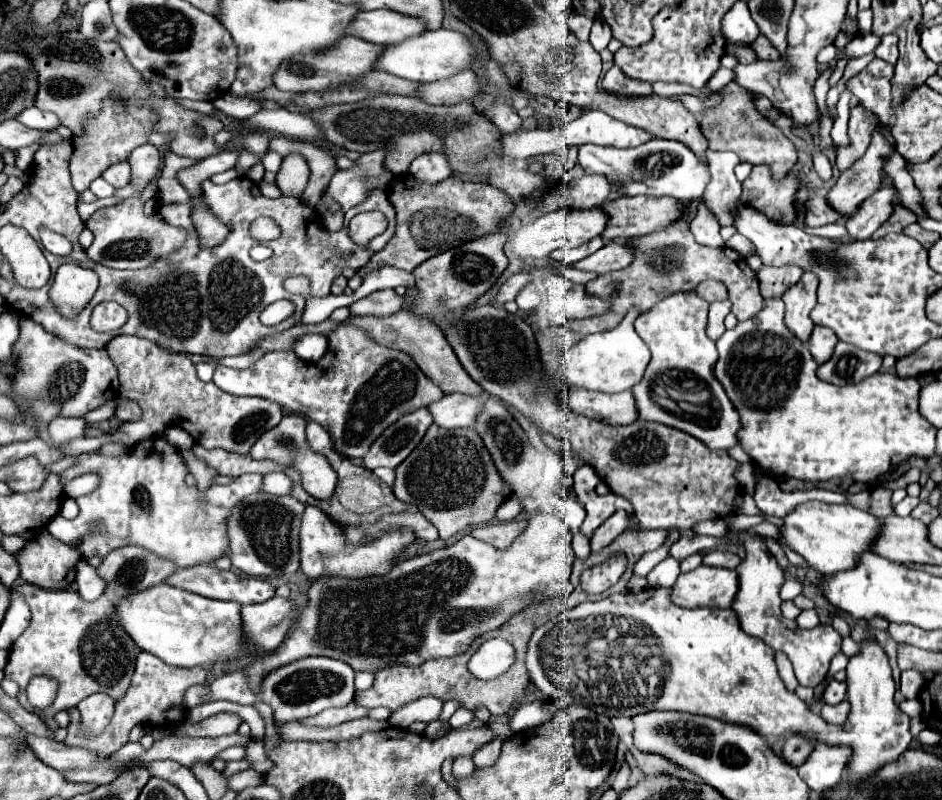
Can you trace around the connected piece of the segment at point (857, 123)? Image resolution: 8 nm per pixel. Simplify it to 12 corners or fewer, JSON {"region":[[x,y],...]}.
{"region":[[861,105],[851,109],[851,145],[835,147],[845,171],[867,151],[877,117]]}

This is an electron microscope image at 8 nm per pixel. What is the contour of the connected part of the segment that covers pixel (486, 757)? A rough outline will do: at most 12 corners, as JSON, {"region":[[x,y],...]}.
{"region":[[493,739],[473,753],[477,767],[495,763],[501,741]]}

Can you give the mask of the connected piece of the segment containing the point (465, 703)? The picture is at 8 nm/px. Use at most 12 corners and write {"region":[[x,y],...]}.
{"region":[[471,645],[419,667],[393,665],[355,695],[363,707],[399,709],[433,695],[465,709],[507,713],[525,683],[479,681]]}

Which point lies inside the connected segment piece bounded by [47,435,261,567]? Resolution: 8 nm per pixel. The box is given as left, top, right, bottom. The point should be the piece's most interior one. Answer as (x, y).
(142, 499)

